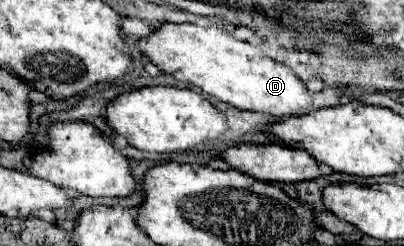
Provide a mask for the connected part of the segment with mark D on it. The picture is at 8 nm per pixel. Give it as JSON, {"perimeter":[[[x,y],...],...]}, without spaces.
{"perimeter":[[[162,24],[158,30],[152,32],[150,38],[140,40],[140,50],[164,72],[170,72],[174,78],[198,86],[202,92],[234,106],[240,110],[250,112],[264,112],[270,116],[298,116],[298,112],[306,110],[312,104],[312,94],[308,86],[296,76],[294,70],[288,66],[274,62],[272,58],[260,54],[258,46],[252,46],[248,42],[240,42],[232,38],[226,32],[220,32],[216,28],[202,28],[196,24]]]}

